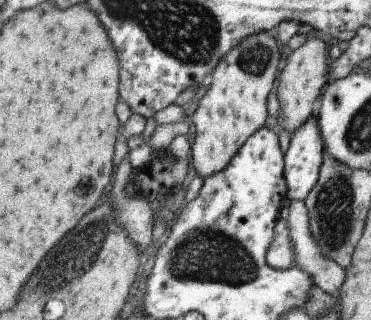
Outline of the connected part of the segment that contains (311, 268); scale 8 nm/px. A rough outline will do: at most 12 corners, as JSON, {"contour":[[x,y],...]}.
{"contour":[[289,200],[293,266],[336,295],[344,269],[318,250],[303,200]]}

